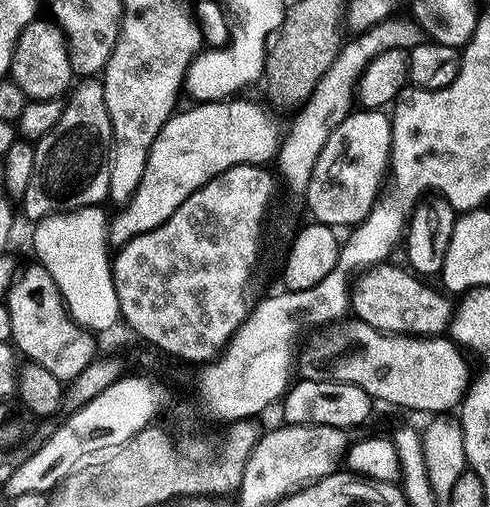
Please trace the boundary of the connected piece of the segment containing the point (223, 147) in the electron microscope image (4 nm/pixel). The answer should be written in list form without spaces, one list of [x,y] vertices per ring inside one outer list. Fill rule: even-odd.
[[[240,101],[196,104],[191,107],[193,110],[181,109],[172,115],[162,132],[158,132],[154,148],[150,148],[146,176],[142,176],[138,192],[121,209],[124,211],[111,219],[110,242],[113,247],[122,247],[130,240],[166,224],[166,220],[170,220],[170,216],[174,216],[174,212],[178,212],[190,196],[218,176],[239,166],[264,168],[277,161],[282,133],[276,123],[276,114],[267,105]]]

